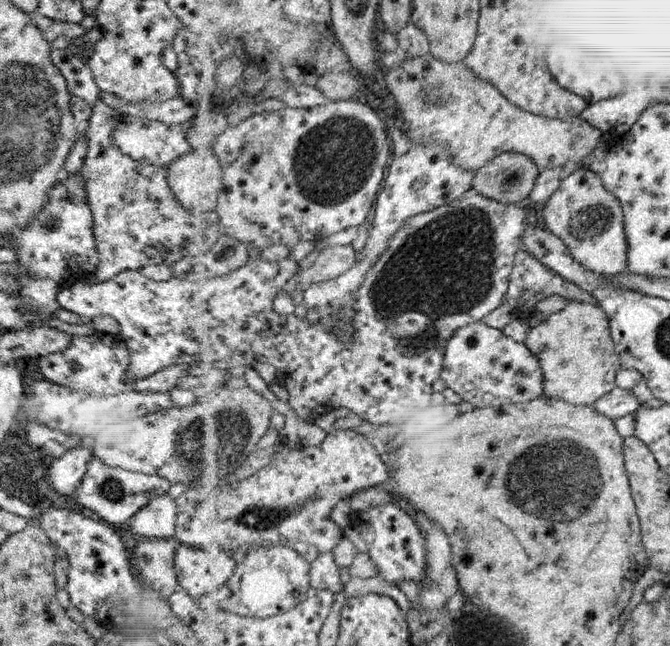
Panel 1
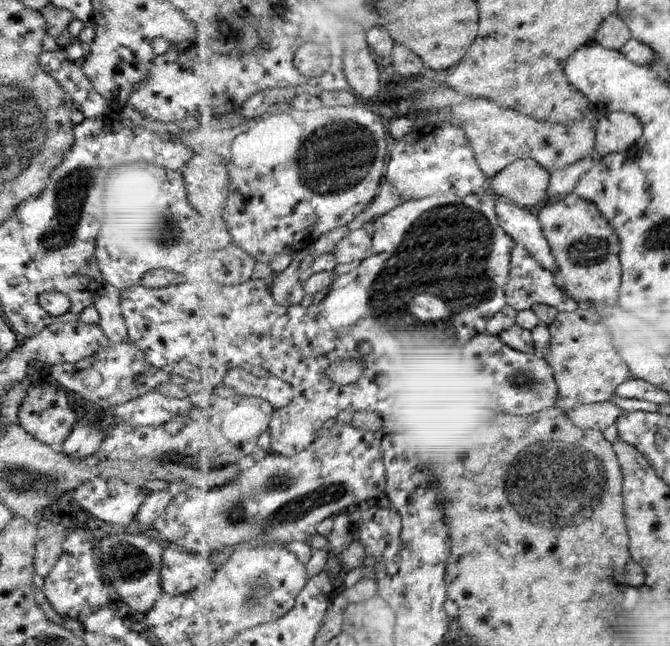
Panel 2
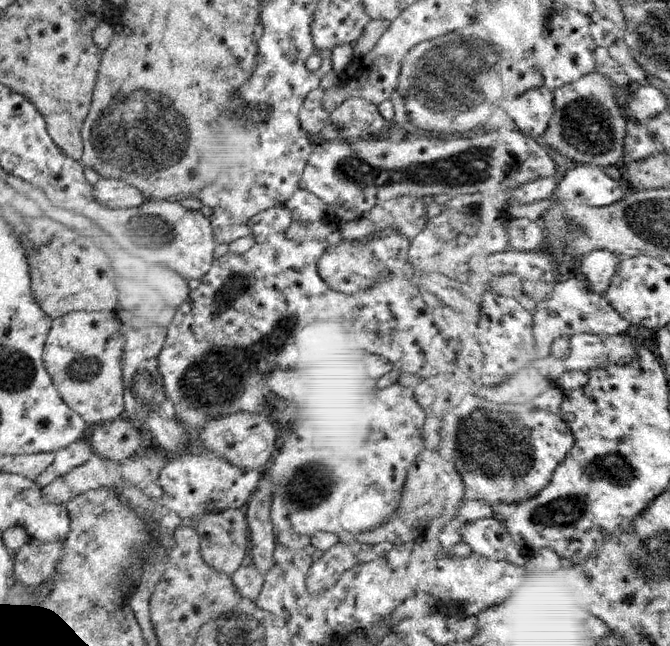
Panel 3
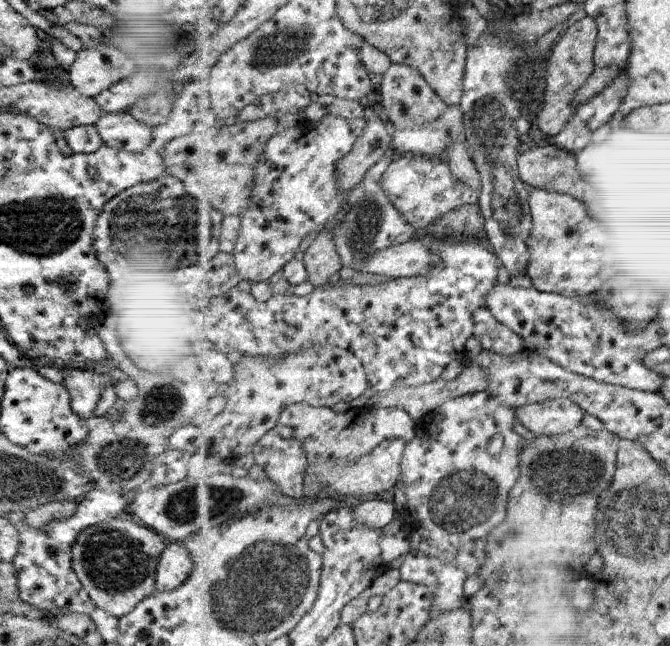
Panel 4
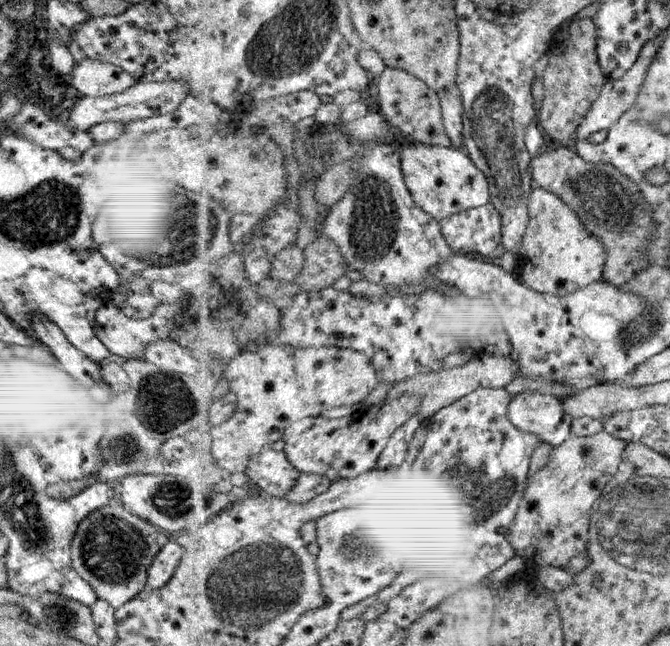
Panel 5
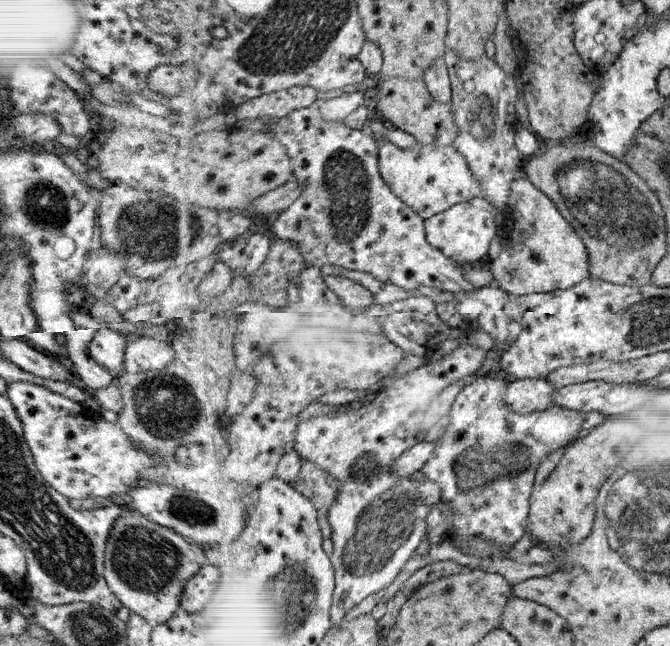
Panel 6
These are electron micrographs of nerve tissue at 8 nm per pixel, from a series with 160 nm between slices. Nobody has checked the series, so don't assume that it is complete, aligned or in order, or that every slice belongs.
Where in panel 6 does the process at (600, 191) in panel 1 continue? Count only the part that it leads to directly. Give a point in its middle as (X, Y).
(545, 255)

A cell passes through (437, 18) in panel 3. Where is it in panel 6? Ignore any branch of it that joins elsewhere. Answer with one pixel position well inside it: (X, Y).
(377, 530)

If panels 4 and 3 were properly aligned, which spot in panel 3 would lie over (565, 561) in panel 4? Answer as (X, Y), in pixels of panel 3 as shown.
(151, 48)

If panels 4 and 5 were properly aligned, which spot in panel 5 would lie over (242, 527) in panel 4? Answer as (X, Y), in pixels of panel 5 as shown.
(232, 528)

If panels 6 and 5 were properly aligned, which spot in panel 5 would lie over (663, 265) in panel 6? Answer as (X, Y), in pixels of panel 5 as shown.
(662, 266)

